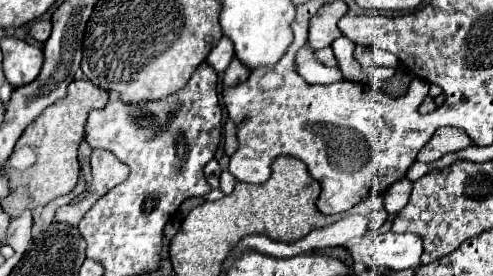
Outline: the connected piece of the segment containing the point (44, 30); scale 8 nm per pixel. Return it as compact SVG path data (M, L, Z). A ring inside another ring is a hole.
M37 20L33 26L31 26L31 36L37 40L37 42L47 42L51 34L51 22L49 20Z

